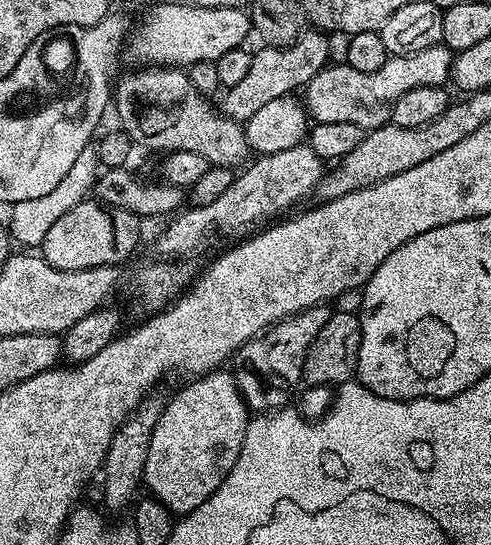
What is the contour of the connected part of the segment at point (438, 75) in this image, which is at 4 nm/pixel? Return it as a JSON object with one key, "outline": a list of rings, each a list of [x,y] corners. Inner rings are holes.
{"outline":[[[440,44],[429,48],[421,48],[421,52],[389,56],[385,60],[385,64],[381,64],[381,68],[377,68],[377,72],[357,72],[357,68],[349,68],[346,64],[339,64],[339,66],[328,64],[324,70],[317,72],[317,76],[313,76],[313,80],[307,82],[305,87],[305,95],[307,94],[305,109],[315,122],[357,124],[364,132],[376,130],[378,126],[386,126],[390,123],[393,102],[397,101],[401,96],[405,96],[405,92],[409,92],[409,88],[446,87],[451,76],[452,63],[453,51],[448,46]]]}

